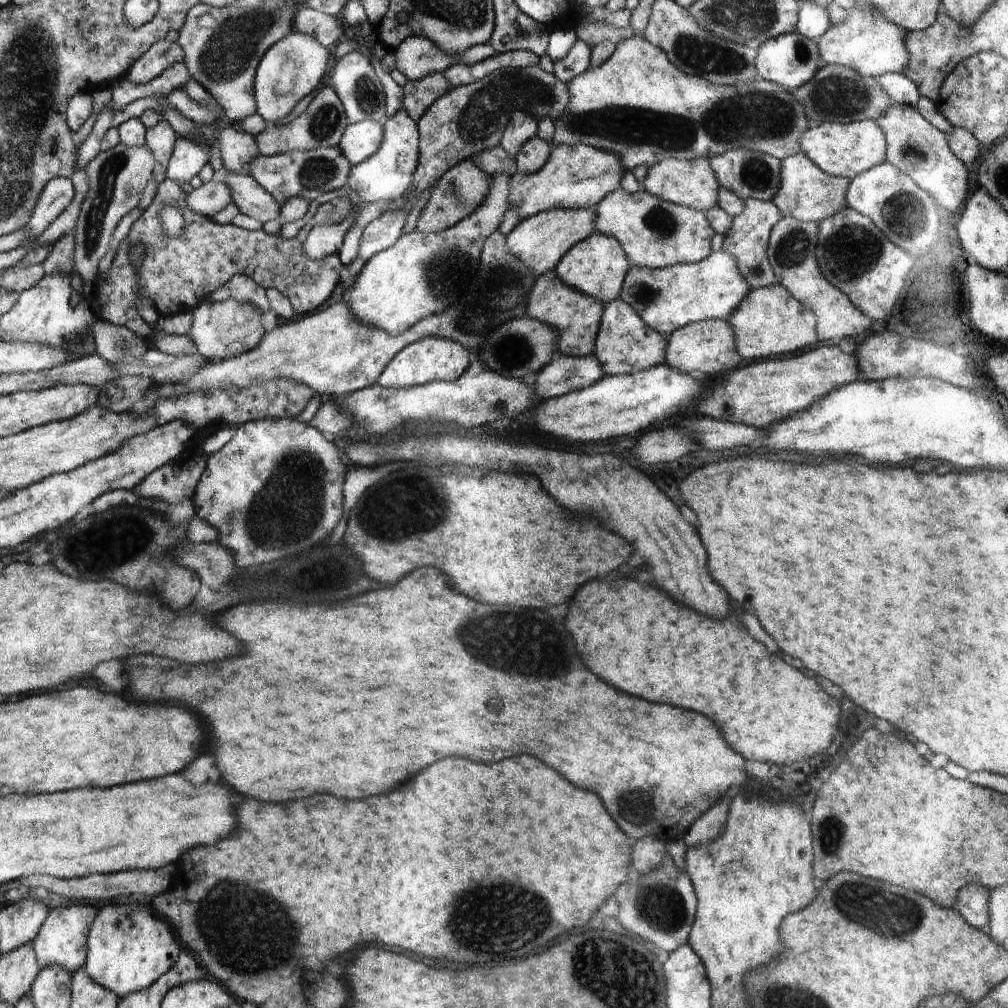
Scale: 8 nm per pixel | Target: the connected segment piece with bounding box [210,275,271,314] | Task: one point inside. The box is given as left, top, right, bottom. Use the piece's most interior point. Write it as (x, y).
(242, 288)

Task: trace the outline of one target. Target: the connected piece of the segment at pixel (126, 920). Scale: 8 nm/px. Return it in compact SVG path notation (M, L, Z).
M129 902L120 905L115 903L99 909L90 925L87 936L87 958L84 966L91 979L102 987L106 987L107 990L114 991L119 999L124 999L128 994L149 987L164 973L167 973L175 965L180 953L180 946L176 944L176 938L170 932L168 924L164 924L160 918L152 916L152 912L146 908L146 904Z

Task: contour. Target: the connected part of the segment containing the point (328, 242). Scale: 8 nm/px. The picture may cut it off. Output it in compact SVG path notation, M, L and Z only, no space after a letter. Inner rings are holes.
M354 216L336 224L316 224L303 242L303 249L311 259L323 259L328 255L338 255L347 230L353 225Z

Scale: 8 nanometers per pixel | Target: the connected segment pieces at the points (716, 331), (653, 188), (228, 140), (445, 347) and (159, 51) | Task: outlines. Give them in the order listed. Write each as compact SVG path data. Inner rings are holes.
M710 319L696 321L676 329L667 336L667 352L665 363L676 367L682 373L701 375L715 375L728 372L740 364L738 347L735 345L735 331L729 325L729 321Z
M704 157L692 160L664 159L648 169L644 181L640 184L655 197L691 209L706 212L714 205L718 205L720 184L715 171L712 170L711 162Z
M231 124L223 128L218 140L226 172L246 173L252 158L259 155L255 137L237 131Z
M438 335L427 336L406 346L402 352L392 357L377 383L383 387L401 389L432 381L455 381L470 368L471 361L471 352L459 342Z
M160 39L131 66L124 79L137 85L150 82L156 78L161 79L164 69L171 64L183 62L183 56L183 48L180 43Z

